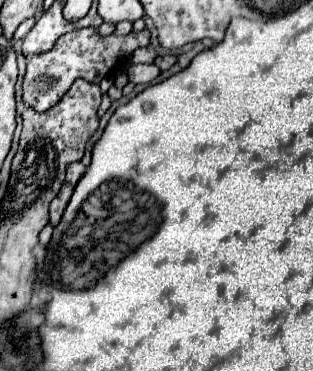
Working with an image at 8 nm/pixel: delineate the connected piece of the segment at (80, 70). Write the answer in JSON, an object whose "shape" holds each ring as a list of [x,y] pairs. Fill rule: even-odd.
{"shape":[[[81,28],[81,30],[73,30],[69,34],[63,34],[49,52],[27,58],[27,72],[25,72],[25,78],[21,84],[23,104],[37,112],[45,112],[51,106],[55,106],[59,98],[65,96],[65,92],[71,88],[71,84],[77,78],[99,84],[103,78],[111,76],[111,72],[115,72],[121,64],[125,64],[137,48],[147,46],[147,44],[149,44],[147,28],[141,32],[131,32],[127,36],[117,36],[117,34],[99,36],[99,32],[95,28]]]}

